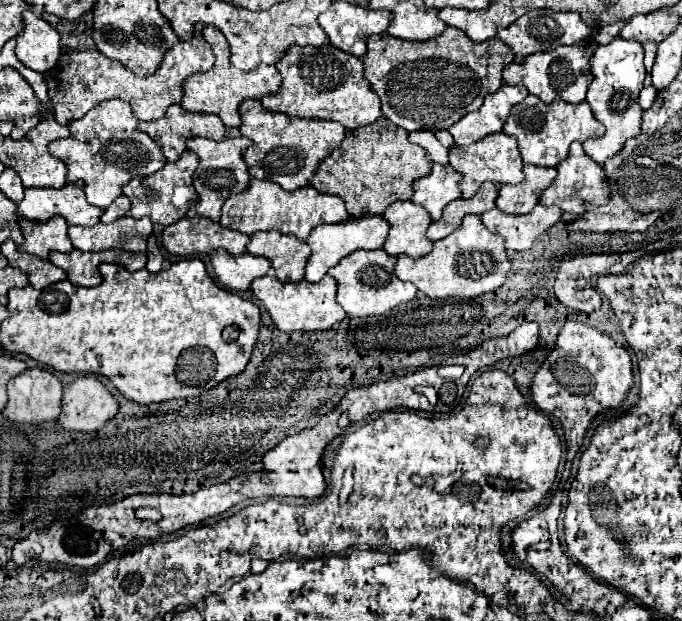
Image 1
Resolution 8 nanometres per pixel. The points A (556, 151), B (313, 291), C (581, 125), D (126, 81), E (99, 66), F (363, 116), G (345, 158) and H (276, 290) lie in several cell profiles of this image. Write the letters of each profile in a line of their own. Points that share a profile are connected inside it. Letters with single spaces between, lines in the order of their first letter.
A C
B H
D E
F
G

